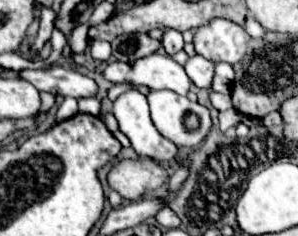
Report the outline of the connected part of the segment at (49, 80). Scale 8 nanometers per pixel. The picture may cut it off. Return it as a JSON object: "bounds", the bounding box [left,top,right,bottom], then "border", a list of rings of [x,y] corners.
{"bounds":[19,67,97,97],"border":[[[49,67],[49,69],[23,69],[19,71],[19,77],[33,83],[39,91],[49,91],[63,97],[91,97],[97,91],[97,85],[93,79],[81,75],[79,71],[65,69],[65,67]]]}

